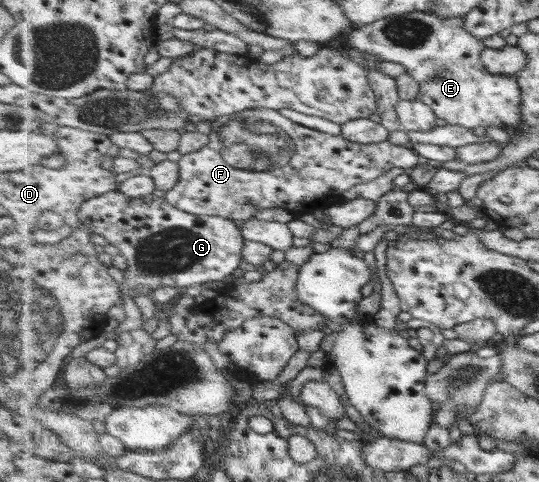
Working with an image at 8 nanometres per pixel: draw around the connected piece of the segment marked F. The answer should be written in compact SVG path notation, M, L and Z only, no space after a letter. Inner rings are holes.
M271 108L247 109L219 116L211 120L210 125L209 144L182 155L178 161L179 183L168 190L164 197L173 206L189 211L191 214L222 216L236 223L248 221L265 208L272 208L278 212L287 211L297 219L303 214L315 214L317 210L325 212L327 207L339 205L345 201L345 192L354 186L377 180L395 167L408 172L423 161L423 157L409 147L399 146L388 140L373 144L353 142L342 134L327 134L297 122L291 122L290 118ZM244 114L253 114L253 116L244 116ZM254 116L259 116L259 119ZM260 120L267 120L273 124L279 122L279 126L287 134L295 136L295 140L290 139L288 135L285 138L285 134L283 137L282 132L280 137L278 134L269 135L281 129L264 122L259 124L259 128L262 125L267 134L261 134L258 131L254 132L255 134L249 132L252 135L244 138L243 136L247 136L247 130L255 128L253 123ZM278 140L283 142L283 148L289 155L295 153L291 158L291 164L283 166L283 170L277 170L277 172L255 172L272 171L275 168L272 162L276 161L278 164L278 155L281 152L277 146ZM247 144L253 144L255 148L247 148ZM249 150L259 154L266 153L267 160L271 162L254 163L255 159Z

